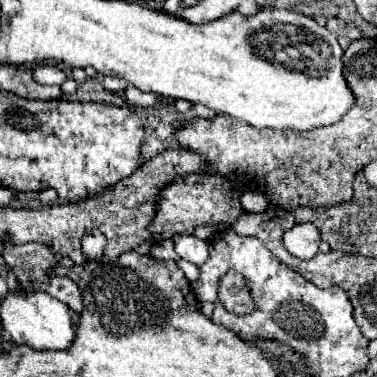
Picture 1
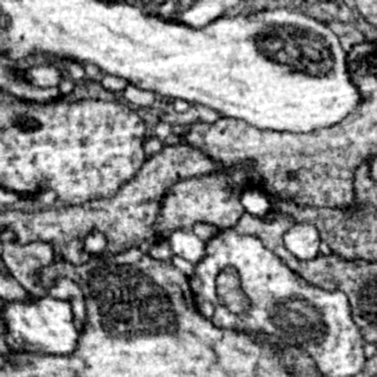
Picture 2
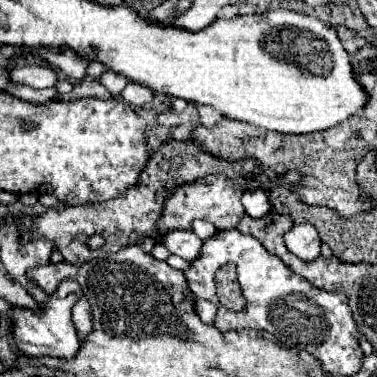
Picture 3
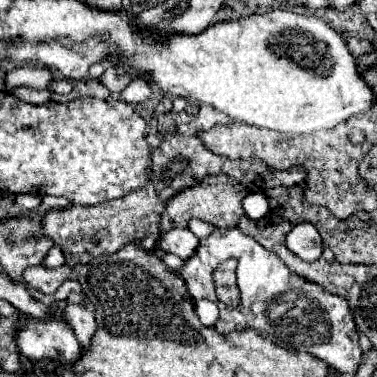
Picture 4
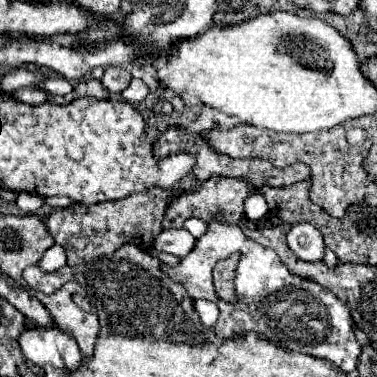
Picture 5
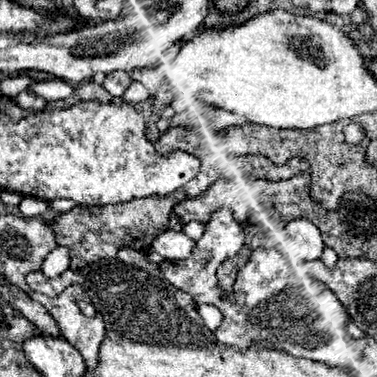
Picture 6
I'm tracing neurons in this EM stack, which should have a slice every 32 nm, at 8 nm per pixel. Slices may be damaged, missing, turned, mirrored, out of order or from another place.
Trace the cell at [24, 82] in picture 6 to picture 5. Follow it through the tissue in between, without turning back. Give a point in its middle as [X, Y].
[18, 79]

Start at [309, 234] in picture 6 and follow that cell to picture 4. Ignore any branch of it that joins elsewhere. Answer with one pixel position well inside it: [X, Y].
[304, 240]

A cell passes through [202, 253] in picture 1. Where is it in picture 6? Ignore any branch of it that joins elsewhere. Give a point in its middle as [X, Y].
[172, 245]

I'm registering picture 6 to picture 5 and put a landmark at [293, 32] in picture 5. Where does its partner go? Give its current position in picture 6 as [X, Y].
[291, 28]

